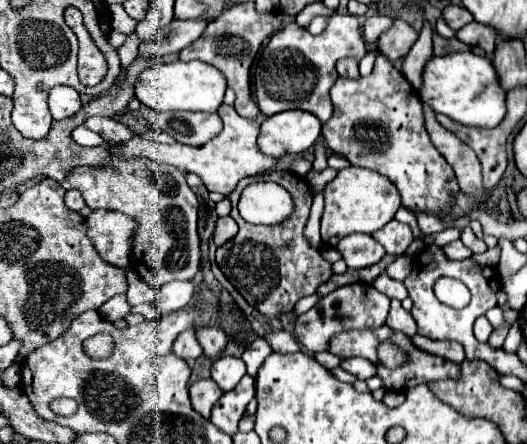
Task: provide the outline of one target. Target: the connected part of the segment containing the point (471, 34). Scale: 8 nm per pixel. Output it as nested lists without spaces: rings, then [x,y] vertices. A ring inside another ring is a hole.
[[[476,21],[468,23],[466,27],[462,27],[462,29],[456,33],[456,37],[458,37],[462,43],[470,45],[470,47],[474,47],[474,45],[482,47],[488,55],[496,49],[496,33],[490,31],[490,27],[480,25],[480,23],[476,23]]]

